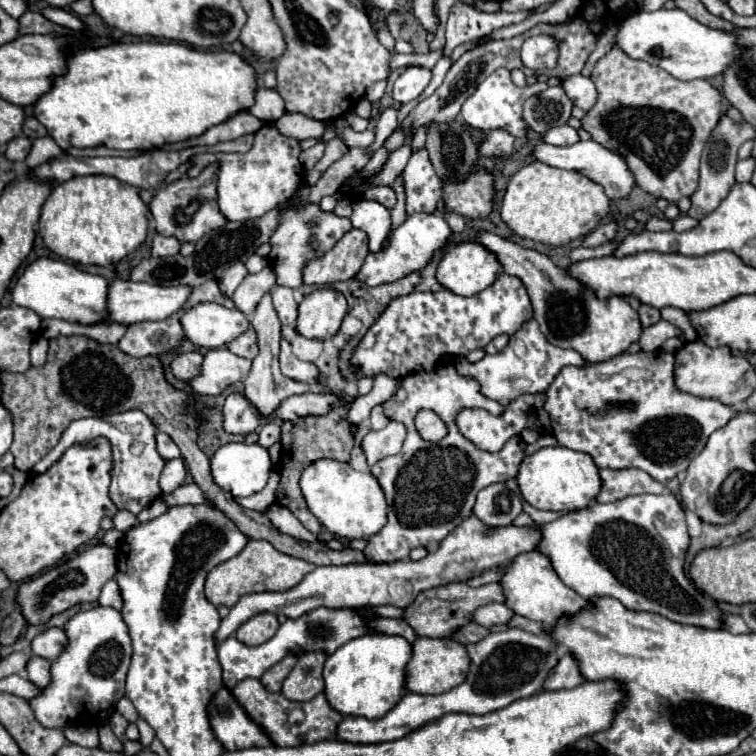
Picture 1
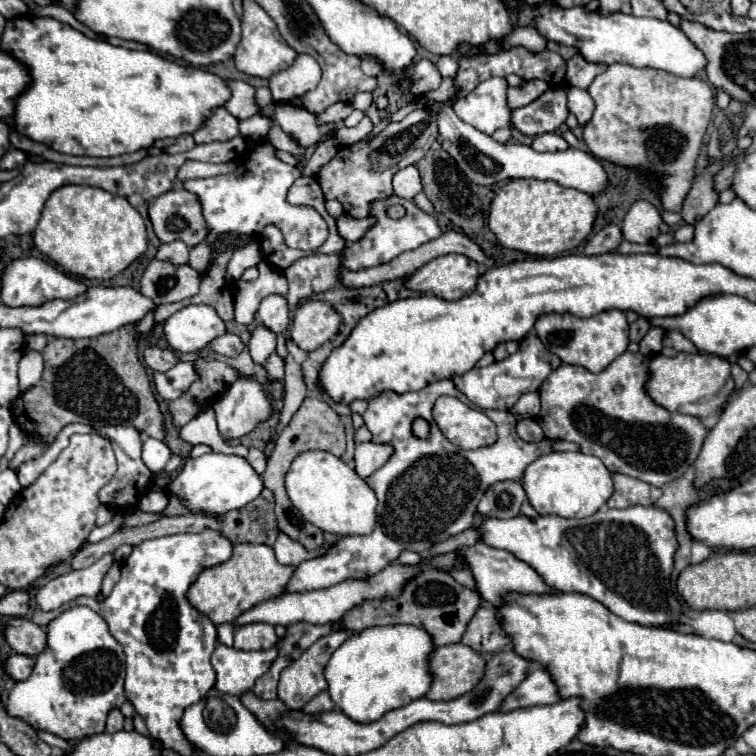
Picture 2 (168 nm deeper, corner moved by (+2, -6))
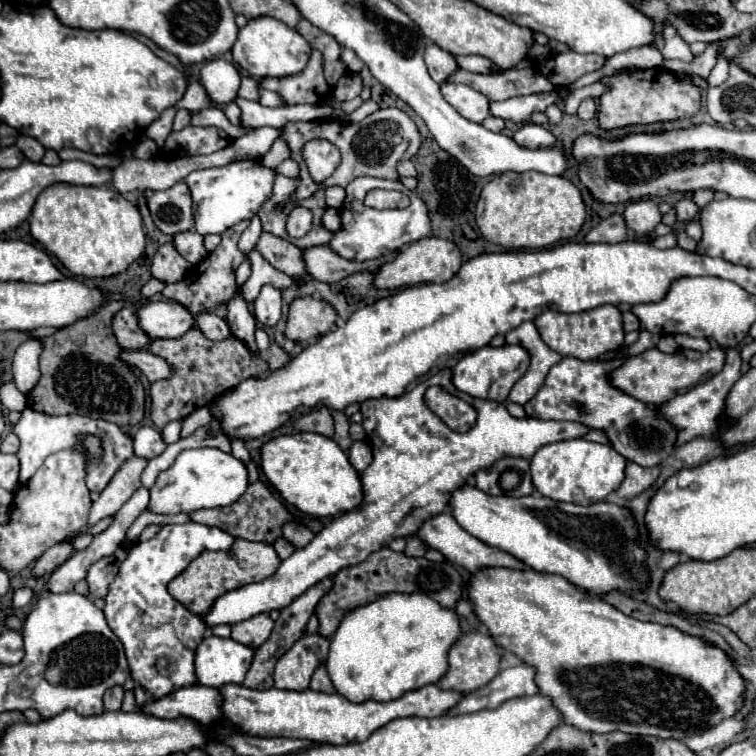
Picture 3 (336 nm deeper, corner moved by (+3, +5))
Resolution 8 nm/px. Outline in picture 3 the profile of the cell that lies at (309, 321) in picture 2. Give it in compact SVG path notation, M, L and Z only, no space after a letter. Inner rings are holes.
M297 297L289 305L289 317L285 337L291 341L307 341L311 337L325 335L337 319L333 305L315 297Z

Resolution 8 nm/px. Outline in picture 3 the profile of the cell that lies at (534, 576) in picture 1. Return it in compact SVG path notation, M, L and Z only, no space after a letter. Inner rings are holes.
M451 511L447 513L441 513L439 517L433 517L429 521L425 521L423 529L419 529L417 537L421 537L429 547L441 551L449 561L461 565L463 569L467 569L469 573L477 573L481 569L487 569L487 567L507 567L507 569L525 569L525 563L519 561L517 557L513 557L511 553L507 551L501 551L497 547L491 547L483 541L479 541L477 537L473 537L471 533L467 533L453 517Z

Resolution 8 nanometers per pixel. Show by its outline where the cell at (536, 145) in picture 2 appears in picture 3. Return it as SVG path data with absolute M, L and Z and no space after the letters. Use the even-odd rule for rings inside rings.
M525 123L515 135L513 139L527 147L527 149L539 149L539 147L551 147L555 143L555 135L545 129L543 125L535 125L535 123Z

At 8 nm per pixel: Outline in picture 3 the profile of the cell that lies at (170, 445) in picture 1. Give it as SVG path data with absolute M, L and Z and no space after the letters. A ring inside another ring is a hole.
M141 427L133 437L133 447L135 447L137 457L143 457L149 461L153 457L159 457L167 445L165 445L165 441L157 429Z

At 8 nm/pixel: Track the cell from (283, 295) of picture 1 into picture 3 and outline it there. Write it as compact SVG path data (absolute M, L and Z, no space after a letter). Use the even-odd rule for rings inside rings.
M265 285L259 293L259 297L253 303L255 307L255 319L263 325L277 325L281 319L281 291L273 285Z

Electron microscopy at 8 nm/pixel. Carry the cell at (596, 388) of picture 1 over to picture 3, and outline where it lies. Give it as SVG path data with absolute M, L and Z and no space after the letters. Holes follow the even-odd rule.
M627 355L599 361L563 357L557 365L549 369L545 385L525 405L525 413L537 419L575 421L589 429L603 431L609 437L613 449L627 461L641 467L661 465L677 451L677 427L669 419L659 415L659 407L647 405L611 385L611 373L625 361Z

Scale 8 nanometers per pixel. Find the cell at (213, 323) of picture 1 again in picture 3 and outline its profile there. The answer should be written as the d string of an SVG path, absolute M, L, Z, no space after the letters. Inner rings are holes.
M157 301L139 307L139 325L151 339L179 339L193 325L193 313L177 301Z

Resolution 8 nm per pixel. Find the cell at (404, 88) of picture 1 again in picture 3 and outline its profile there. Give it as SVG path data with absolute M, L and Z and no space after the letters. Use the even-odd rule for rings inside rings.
M435 43L427 45L427 49L425 49L425 63L427 63L429 75L437 83L443 83L457 69L455 57L451 53L439 49L439 45L435 45Z

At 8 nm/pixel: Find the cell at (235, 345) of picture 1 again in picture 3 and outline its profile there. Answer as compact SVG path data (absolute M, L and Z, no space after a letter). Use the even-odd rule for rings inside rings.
M201 313L197 317L197 327L201 329L201 333L207 339L213 339L213 341L223 341L223 339L231 337L231 329L229 329L227 321L217 317L215 313Z

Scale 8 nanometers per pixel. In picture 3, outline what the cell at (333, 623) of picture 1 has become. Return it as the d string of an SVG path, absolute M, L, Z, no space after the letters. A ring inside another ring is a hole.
M205 637L195 651L197 683L209 687L223 687L227 683L241 685L255 651L233 639Z

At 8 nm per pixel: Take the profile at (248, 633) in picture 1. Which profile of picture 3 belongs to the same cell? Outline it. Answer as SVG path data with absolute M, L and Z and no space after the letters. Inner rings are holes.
M259 613L255 617L231 625L233 631L231 639L257 649L259 645L263 645L263 641L267 641L271 629L273 629L273 619L269 617L269 613Z

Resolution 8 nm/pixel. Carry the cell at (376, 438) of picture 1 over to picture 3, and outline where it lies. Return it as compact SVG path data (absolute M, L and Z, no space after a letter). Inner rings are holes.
M353 441L353 447L349 449L349 461L361 473L373 461L371 445L367 441Z

